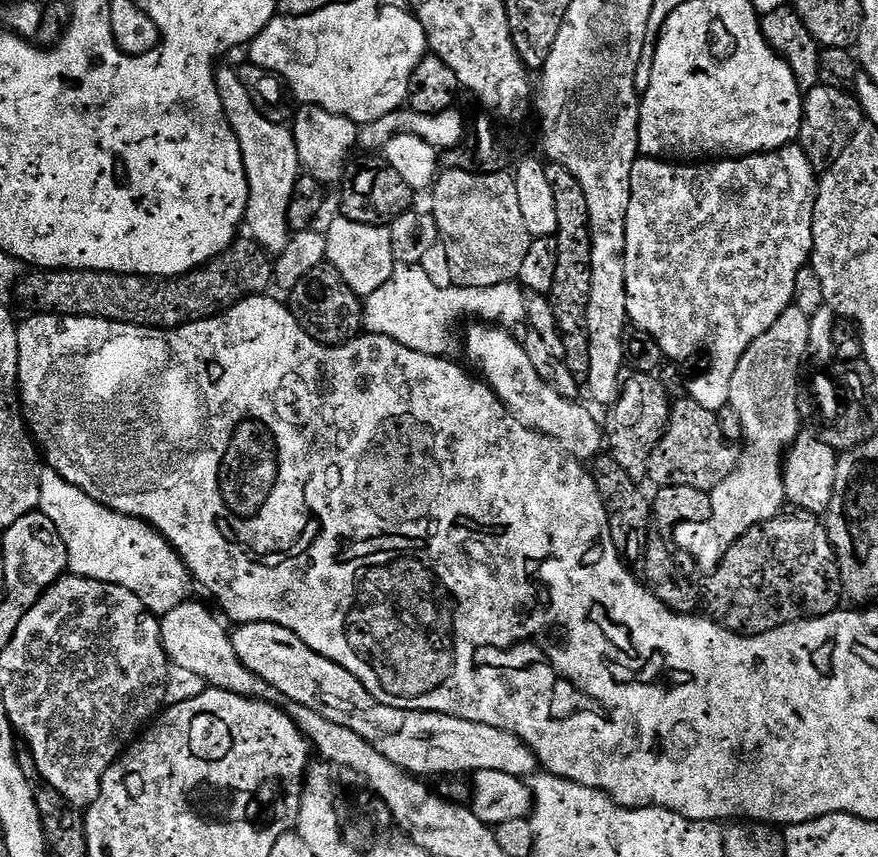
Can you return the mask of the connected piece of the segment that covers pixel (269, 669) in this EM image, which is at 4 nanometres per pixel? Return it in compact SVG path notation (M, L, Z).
M254 622L241 624L231 633L232 646L236 658L246 670L254 673L263 680L269 689L281 692L292 704L300 704L303 708L322 714L330 722L338 726L346 726L360 740L364 740L374 750L394 766L398 766L417 778L424 776L452 776L455 772L471 774L478 770L502 770L502 774L514 774L521 778L531 778L537 775L538 765L531 752L520 743L516 737L492 726L463 720L457 716L447 716L437 712L419 712L418 710L398 710L394 706L379 704L369 692L364 689L362 682L354 678L342 666L333 660L327 660L322 654L310 650L302 638L298 638L290 630L270 622Z

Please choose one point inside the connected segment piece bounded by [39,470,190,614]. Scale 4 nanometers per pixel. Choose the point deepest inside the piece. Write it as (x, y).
(102, 545)

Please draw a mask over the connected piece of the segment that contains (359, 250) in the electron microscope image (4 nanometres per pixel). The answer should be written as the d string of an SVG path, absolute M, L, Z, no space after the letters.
M341 216L334 218L324 230L325 261L332 264L332 270L339 276L347 291L367 298L388 281L394 267L388 229L383 225L350 222Z

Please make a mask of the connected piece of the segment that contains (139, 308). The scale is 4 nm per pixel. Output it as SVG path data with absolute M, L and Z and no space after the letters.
M237 238L222 254L209 260L203 268L195 268L184 276L175 278L153 278L151 276L123 276L117 272L95 272L94 270L36 270L19 281L20 304L32 314L45 316L85 316L112 320L115 324L132 324L135 328L167 330L179 328L181 324L193 324L199 320L209 320L227 308L234 307L251 296L259 296L269 291L273 283L273 261L269 253L259 248L254 241Z

